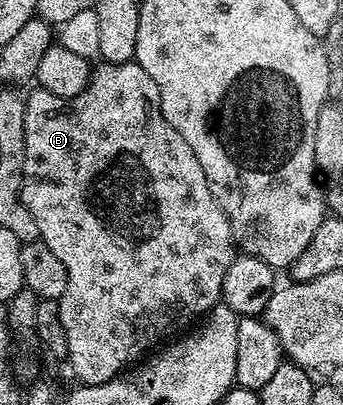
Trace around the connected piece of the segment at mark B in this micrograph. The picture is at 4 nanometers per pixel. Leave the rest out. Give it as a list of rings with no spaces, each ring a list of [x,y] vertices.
[[[102,62],[99,65],[99,68],[97,65],[91,71],[90,81],[85,90],[72,98],[60,98],[56,94],[48,94],[48,90],[39,87],[35,87],[34,92],[27,91],[24,96],[26,157],[22,179],[22,201],[24,206],[28,206],[28,214],[32,214],[32,219],[36,222],[38,239],[45,242],[48,250],[52,250],[52,254],[56,254],[60,262],[64,262],[64,270],[68,274],[68,286],[62,299],[58,301],[58,309],[66,339],[64,360],[65,363],[70,363],[70,372],[78,379],[75,381],[79,385],[108,382],[123,370],[129,369],[139,358],[145,357],[155,346],[181,333],[183,331],[181,328],[185,324],[193,325],[199,318],[205,317],[211,308],[215,308],[220,303],[224,274],[228,272],[228,266],[232,266],[236,255],[232,226],[218,203],[212,198],[212,190],[208,190],[208,178],[204,178],[204,170],[201,169],[200,162],[196,162],[196,154],[192,154],[188,142],[184,142],[184,138],[180,138],[180,134],[172,130],[168,118],[164,118],[160,110],[160,90],[156,90],[156,82],[152,82],[152,78],[144,74],[144,70],[137,62],[128,64]]]

